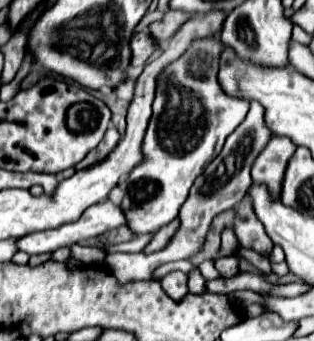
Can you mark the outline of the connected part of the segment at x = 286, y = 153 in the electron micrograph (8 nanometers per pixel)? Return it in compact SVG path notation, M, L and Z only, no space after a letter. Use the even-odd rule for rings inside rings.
M272 137L272 141L266 145L266 149L258 155L254 167L252 167L252 179L258 181L258 185L266 185L274 197L280 199L280 187L282 177L286 171L286 165L290 157L294 155L296 147L288 137Z

